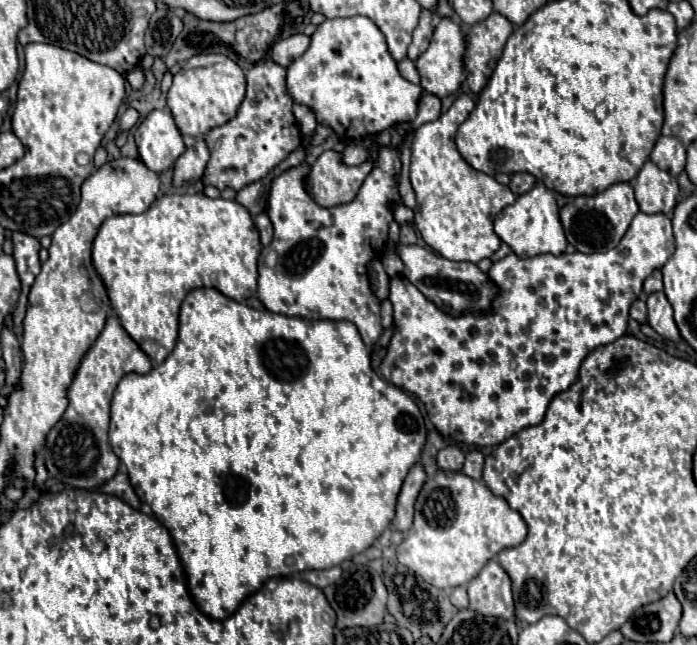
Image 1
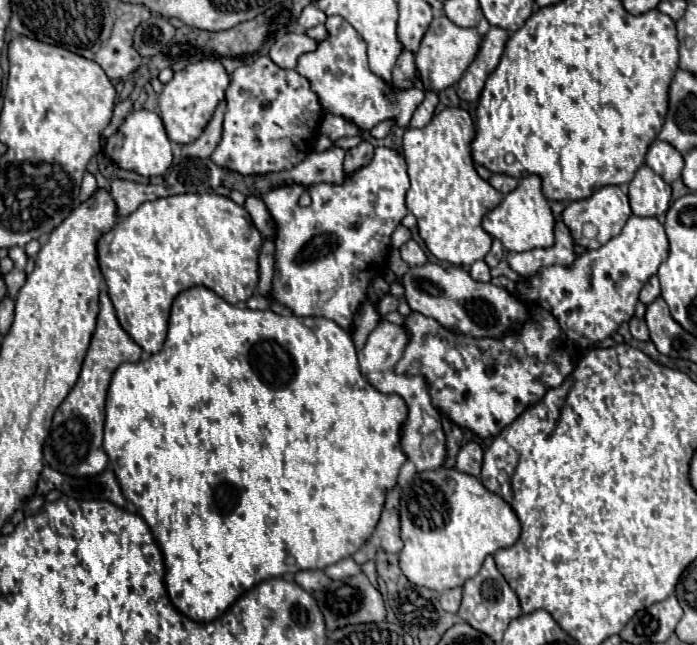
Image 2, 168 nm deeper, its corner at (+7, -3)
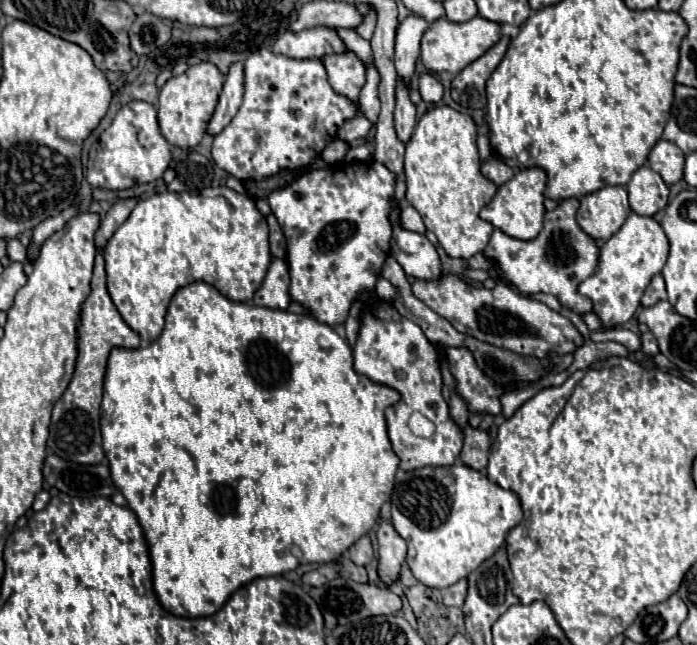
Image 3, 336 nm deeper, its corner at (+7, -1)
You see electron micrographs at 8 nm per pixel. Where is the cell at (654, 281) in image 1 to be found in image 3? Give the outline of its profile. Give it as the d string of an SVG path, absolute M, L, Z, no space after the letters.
M657 274L657 276L653 276L651 284L647 286L647 290L645 290L643 298L641 298L641 304L643 306L653 306L653 304L657 304L659 300L665 300L665 298L667 298L665 282L663 282L663 276Z

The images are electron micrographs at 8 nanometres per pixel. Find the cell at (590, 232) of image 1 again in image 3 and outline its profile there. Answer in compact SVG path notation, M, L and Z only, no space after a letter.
M605 186L581 198L577 222L593 240L607 240L623 226L629 212L627 190L623 186Z

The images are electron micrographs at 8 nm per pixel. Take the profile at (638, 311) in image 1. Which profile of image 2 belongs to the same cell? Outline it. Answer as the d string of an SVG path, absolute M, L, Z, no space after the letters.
M631 318L629 326L631 326L631 334L633 334L635 340L639 340L639 342L647 342L649 340L649 330L647 330L647 326L645 326L643 320Z

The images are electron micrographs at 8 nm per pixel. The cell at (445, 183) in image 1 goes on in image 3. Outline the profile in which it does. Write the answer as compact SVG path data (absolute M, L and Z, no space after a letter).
M437 106L421 116L405 152L407 202L421 214L425 228L437 236L445 254L463 260L483 252L493 234L493 226L481 220L479 212L493 200L497 186L479 170L475 140L477 126L471 116Z

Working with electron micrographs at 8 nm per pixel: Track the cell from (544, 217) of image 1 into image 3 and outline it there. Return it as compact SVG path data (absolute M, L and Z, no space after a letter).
M525 168L525 170L519 170L509 182L501 184L497 188L497 194L495 198L491 200L491 204L487 204L483 210L481 210L481 218L491 222L497 230L505 232L507 236L511 238L517 238L517 240L533 240L541 228L543 228L543 216L545 216L545 206L543 206L543 190L545 190L545 182L547 182L547 176L541 168Z

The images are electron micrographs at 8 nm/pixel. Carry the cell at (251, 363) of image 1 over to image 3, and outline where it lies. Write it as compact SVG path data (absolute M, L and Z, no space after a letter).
M193 282L179 288L171 298L165 316L165 328L155 342L137 350L113 348L109 360L101 402L103 450L109 460L115 486L125 496L127 506L137 514L145 532L153 564L153 588L167 612L183 618L213 616L243 584L259 576L279 576L295 570L299 564L333 562L375 526L381 506L393 490L395 472L399 466L399 458L391 448L385 422L385 408L397 404L399 392L357 374L353 370L353 350L335 328L321 324L307 314L231 302L211 284Z

